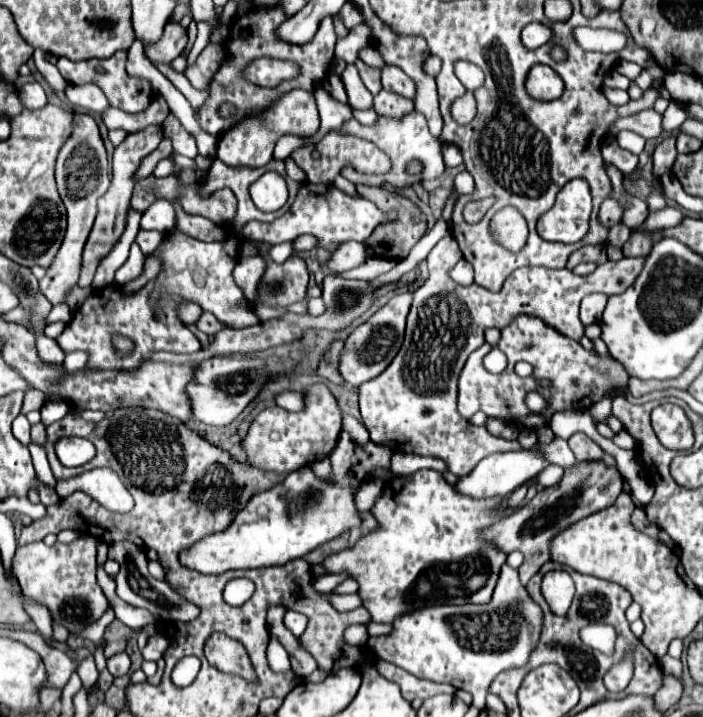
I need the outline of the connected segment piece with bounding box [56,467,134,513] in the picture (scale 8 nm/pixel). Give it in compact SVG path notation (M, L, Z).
M108 467L84 471L82 475L56 481L56 493L60 498L64 499L74 491L82 491L94 497L108 511L114 511L114 513L128 513L134 505L132 495L128 493L120 477Z

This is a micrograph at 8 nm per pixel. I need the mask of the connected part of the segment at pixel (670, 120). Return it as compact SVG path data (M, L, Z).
M671 100L663 114L662 127L665 131L673 131L680 128L687 119L685 106Z

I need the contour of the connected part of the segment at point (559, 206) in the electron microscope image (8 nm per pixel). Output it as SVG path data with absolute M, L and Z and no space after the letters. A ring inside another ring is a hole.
M572 179L566 183L556 203L538 219L538 235L548 241L574 243L588 233L588 221L592 211L590 187L584 179Z

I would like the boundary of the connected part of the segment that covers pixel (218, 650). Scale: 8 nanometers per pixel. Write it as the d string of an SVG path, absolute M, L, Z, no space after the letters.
M214 633L206 643L206 659L210 665L220 669L222 673L239 675L246 681L258 681L252 661L242 643L222 635Z

